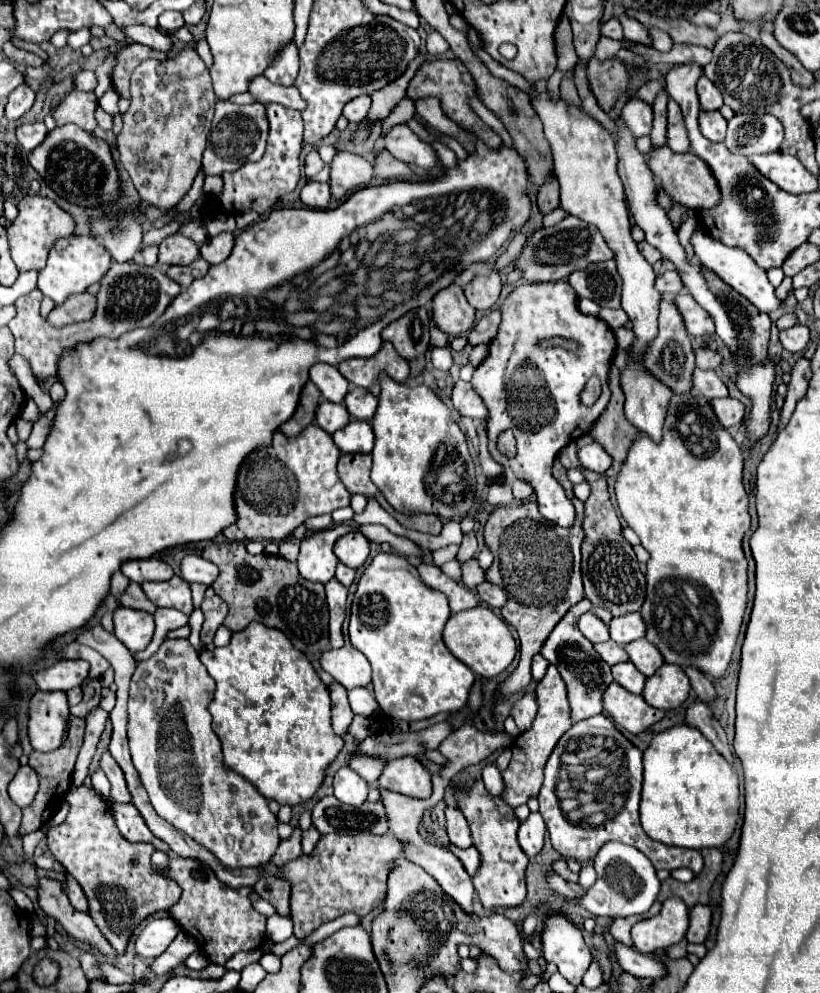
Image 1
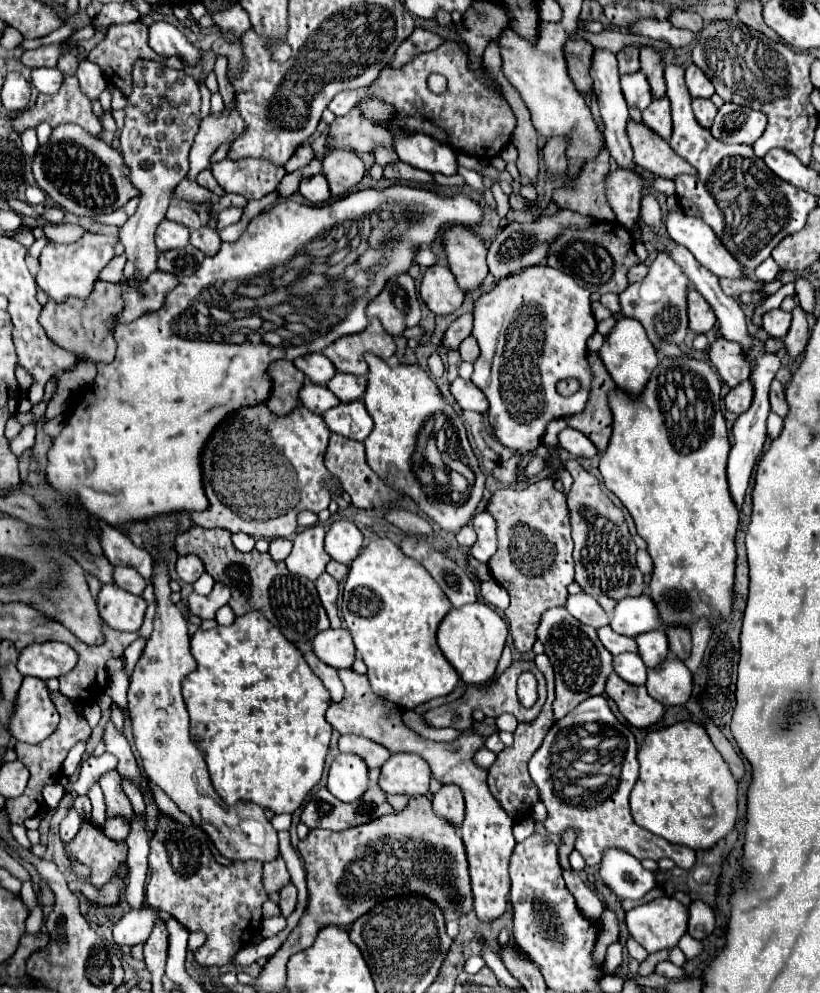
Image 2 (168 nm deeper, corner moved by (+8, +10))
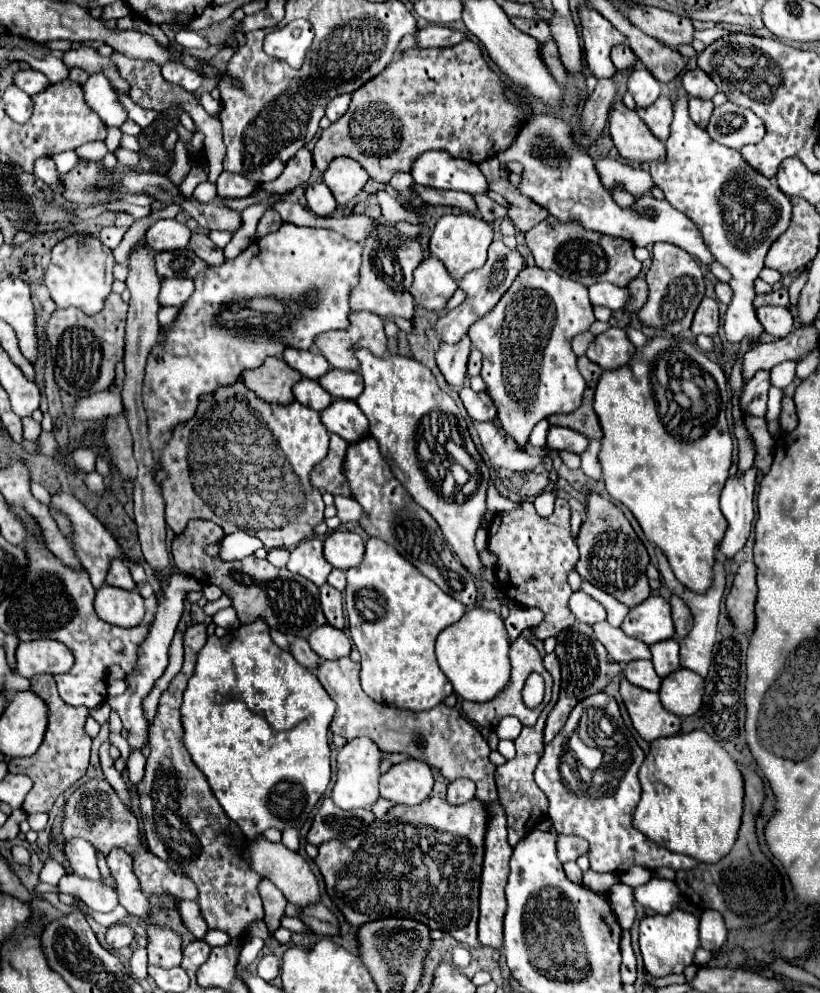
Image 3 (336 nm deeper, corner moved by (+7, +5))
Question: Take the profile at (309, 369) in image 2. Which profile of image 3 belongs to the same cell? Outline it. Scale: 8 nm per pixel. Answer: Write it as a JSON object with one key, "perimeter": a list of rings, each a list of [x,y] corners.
{"perimeter":[[[286,347],[282,355],[284,355],[284,361],[292,369],[300,371],[304,377],[314,379],[314,381],[318,381],[330,369],[324,355],[318,353],[318,351],[312,351],[312,349],[300,351],[300,349],[294,349],[294,347]]]}

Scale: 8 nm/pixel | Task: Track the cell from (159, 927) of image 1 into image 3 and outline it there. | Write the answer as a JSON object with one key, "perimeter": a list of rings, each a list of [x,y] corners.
{"perimeter":[[[118,923],[114,927],[108,927],[108,931],[106,931],[106,943],[112,949],[126,947],[126,945],[130,945],[132,939],[134,939],[134,931],[128,923]]]}

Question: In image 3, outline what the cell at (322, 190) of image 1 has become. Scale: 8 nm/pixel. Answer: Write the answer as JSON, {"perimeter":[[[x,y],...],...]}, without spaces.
{"perimeter":[[[314,183],[306,187],[306,199],[308,199],[308,207],[320,217],[328,217],[336,209],[336,199],[332,197],[330,189],[324,183]]]}

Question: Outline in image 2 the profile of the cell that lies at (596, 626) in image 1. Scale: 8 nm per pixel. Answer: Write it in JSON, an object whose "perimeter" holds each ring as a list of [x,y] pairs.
{"perimeter":[[[585,592],[569,596],[567,602],[565,602],[565,608],[569,610],[569,614],[573,618],[577,618],[579,622],[583,622],[587,626],[601,628],[601,626],[609,624],[609,616],[603,612],[599,602],[593,596],[585,594]]]}

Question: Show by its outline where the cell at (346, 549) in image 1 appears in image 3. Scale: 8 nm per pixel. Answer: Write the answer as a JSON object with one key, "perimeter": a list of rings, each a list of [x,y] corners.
{"perimeter":[[[334,531],[324,541],[324,557],[336,569],[352,569],[362,563],[364,541],[352,531]]]}

